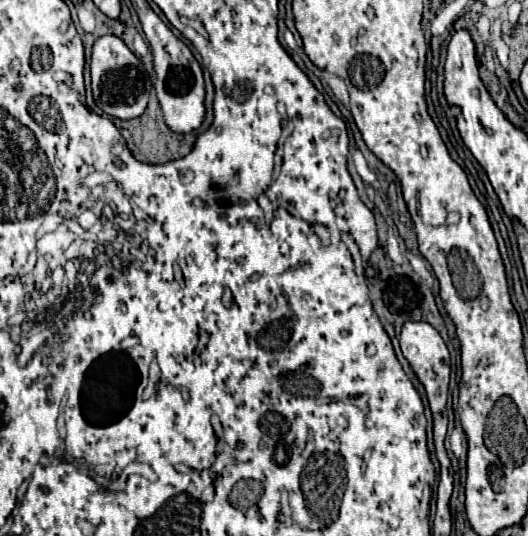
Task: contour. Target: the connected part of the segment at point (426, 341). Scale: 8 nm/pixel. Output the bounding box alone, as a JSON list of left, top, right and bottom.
[401,321,451,411]

